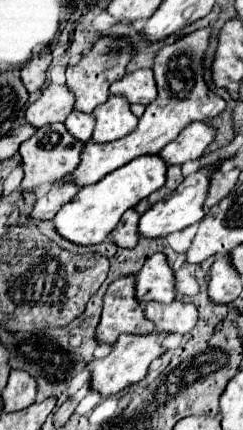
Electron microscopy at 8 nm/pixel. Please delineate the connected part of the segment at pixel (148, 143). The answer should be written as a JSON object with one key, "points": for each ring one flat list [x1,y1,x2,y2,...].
{"points":[[211,27,197,29,189,35,179,37,171,45,163,45,153,63,155,71,155,81,157,81,157,99,147,105,145,113,139,119,139,125,129,137,111,141,111,143,87,143,83,153,81,153,81,165,69,175,69,181,89,185,95,183,97,179,103,179,107,173,115,171,117,167,123,167,131,159,147,153,159,153,167,143,171,143,179,133,181,127,185,127,191,121,205,121,215,115,219,115,225,109,225,99,215,95,207,83,205,83,205,67,203,67,203,57,209,47,209,37,211,37]]}

